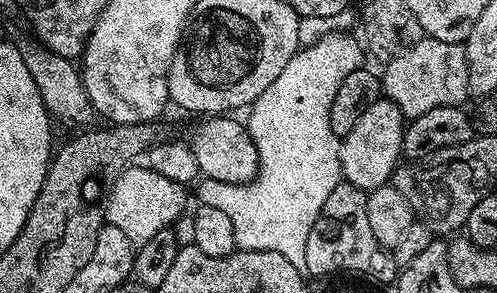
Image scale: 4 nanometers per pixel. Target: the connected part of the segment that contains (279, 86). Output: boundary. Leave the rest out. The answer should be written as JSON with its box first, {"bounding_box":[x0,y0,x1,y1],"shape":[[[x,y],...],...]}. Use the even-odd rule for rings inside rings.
{"bounding_box":[197,32,366,274],"shape":[[[345,32],[333,33],[312,45],[299,48],[298,53],[288,61],[279,78],[263,95],[257,97],[249,108],[246,126],[250,138],[257,147],[260,172],[256,181],[248,184],[226,184],[219,180],[205,178],[197,186],[198,197],[205,208],[224,212],[232,222],[236,233],[236,247],[239,250],[276,251],[298,271],[307,274],[305,244],[308,232],[315,225],[323,205],[332,191],[342,181],[342,165],[339,163],[341,138],[332,131],[331,107],[340,83],[354,70],[363,66],[366,53],[361,42]]]}

